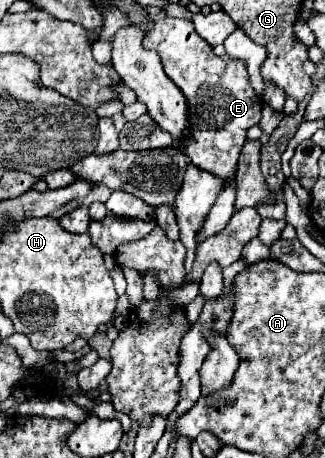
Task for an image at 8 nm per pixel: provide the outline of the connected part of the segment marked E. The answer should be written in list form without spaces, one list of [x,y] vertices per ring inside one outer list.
[[[187,18],[157,20],[145,34],[143,46],[155,50],[161,56],[165,74],[183,92],[189,108],[189,134],[179,142],[179,150],[185,152],[197,168],[215,172],[229,178],[237,170],[239,154],[245,144],[247,130],[261,120],[261,96],[253,90],[243,60],[229,56],[215,56],[213,48],[195,32],[193,22]]]

